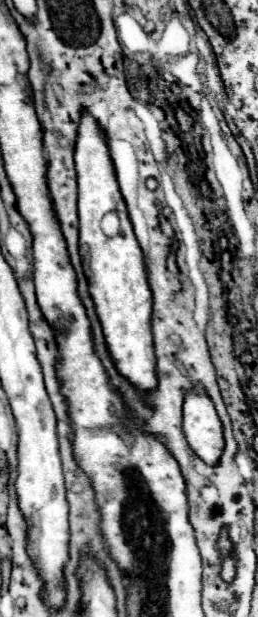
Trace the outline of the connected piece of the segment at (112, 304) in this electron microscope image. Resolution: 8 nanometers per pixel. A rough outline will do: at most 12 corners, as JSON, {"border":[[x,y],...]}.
{"border":[[77,128],[79,250],[109,352],[157,386],[143,250],[107,138]]}

